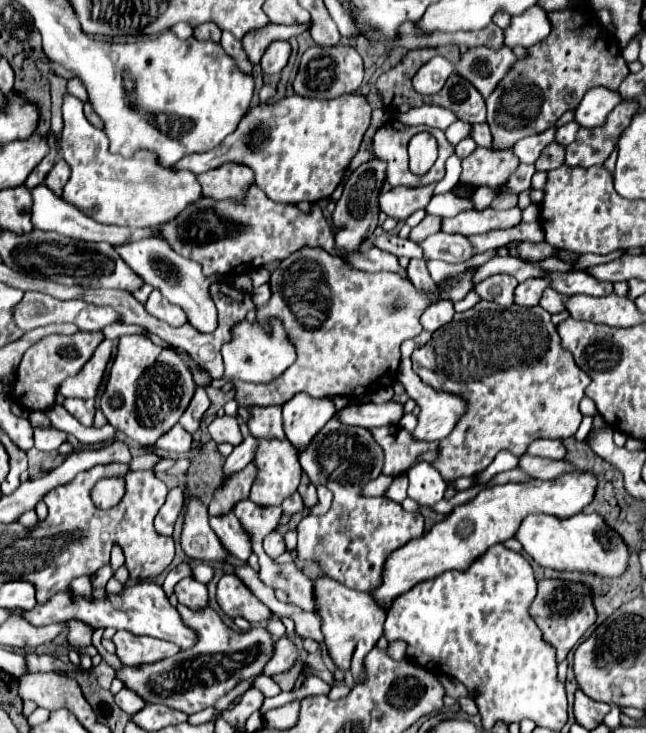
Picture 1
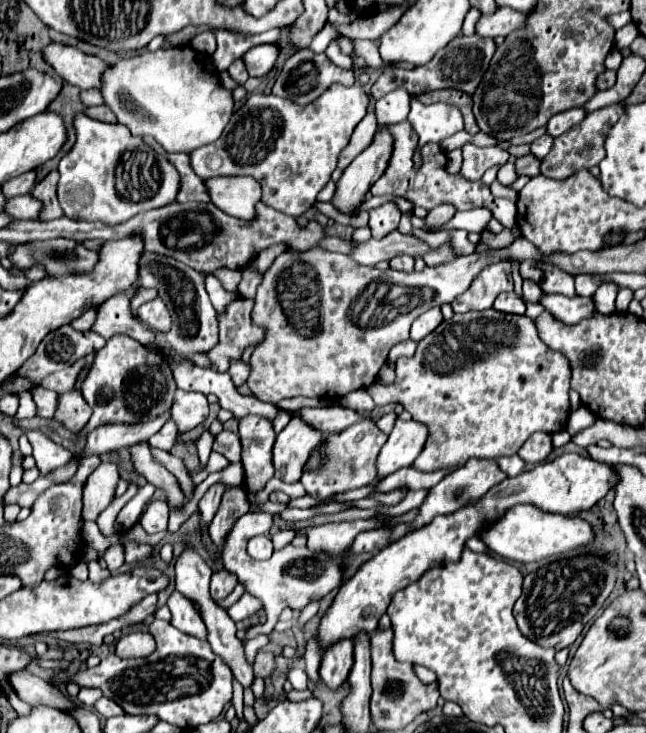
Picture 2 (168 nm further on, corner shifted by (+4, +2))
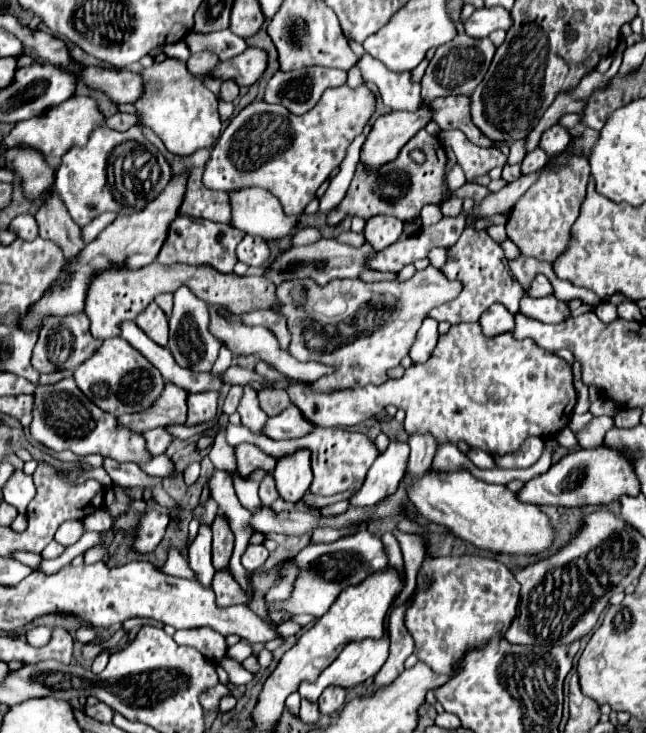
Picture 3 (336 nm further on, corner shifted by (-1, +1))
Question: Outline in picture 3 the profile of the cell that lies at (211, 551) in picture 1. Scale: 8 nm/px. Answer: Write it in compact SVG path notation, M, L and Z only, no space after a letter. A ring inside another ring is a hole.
M73 378L61 380L53 386L37 386L31 436L39 444L51 448L53 452L71 450L77 456L101 454L117 462L135 464L145 464L147 460L153 458L153 454L145 446L145 438L137 432L129 432L129 428L117 426L115 416L91 404L91 400L87 400L87 396L83 396L83 392L77 388Z

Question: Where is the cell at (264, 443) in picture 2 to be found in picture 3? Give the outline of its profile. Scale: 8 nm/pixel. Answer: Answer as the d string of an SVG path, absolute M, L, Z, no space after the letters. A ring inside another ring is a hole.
M245 386L245 394L243 394L243 400L241 400L237 412L241 414L241 424L245 428L249 428L255 434L263 434L263 428L265 428L269 416L261 410L259 400L257 400L257 392L253 388Z

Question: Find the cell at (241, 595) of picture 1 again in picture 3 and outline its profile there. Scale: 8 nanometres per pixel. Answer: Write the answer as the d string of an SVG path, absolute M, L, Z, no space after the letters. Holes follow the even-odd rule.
M217 570L211 588L215 592L219 606L235 606L249 600L249 596L239 588L229 570Z

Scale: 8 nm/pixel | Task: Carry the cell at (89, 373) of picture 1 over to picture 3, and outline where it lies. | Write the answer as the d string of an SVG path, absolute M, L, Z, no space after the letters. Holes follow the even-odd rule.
M59 370L59 372L53 372L53 374L41 374L39 384L41 384L41 386L55 384L55 382L59 382L59 380L63 380L63 378L69 378L71 374L73 374L71 370Z

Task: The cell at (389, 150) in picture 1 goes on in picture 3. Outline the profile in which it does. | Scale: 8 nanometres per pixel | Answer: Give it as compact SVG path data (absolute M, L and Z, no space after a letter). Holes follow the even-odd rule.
M419 132L403 146L403 150L399 152L399 156L393 162L385 164L377 172L371 172L371 178L361 178L361 168L357 168L345 200L335 210L329 212L329 224L333 224L333 226L339 224L347 214L361 216L365 220L375 214L385 214L385 216L395 216L395 218L407 222L407 220L419 216L421 208L427 204L441 204L447 198L459 196L461 200L473 200L473 204L479 206L487 198L487 194L491 194L489 188L485 188L481 184L471 184L471 182L463 184L461 192L449 190L449 186L445 186L445 182L443 182L445 164L447 164L447 154L443 152L437 138ZM413 150L423 150L423 154L425 154L423 164L417 164L415 160L411 160L409 154Z

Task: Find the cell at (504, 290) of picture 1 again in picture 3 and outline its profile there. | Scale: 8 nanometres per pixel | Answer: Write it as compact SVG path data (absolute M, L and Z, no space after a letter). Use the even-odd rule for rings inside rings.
M467 226L463 230L461 238L455 242L455 246L451 246L449 260L443 266L443 272L447 272L447 276L463 280L463 292L453 302L433 308L433 312L429 312L427 316L435 318L437 322L447 320L449 324L477 322L479 316L495 302L505 304L511 312L519 312L519 300L523 298L525 292L523 292L523 288L519 288L517 280L511 276L511 272L507 270L503 260L505 260L503 248L497 242L493 242L485 230L477 232L473 226Z

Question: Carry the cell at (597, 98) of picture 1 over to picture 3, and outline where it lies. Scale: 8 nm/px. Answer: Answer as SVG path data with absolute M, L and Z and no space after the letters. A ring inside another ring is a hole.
M555 124L555 126L551 126L549 130L543 132L539 146L541 146L549 156L557 156L557 154L561 154L561 152L567 148L569 142L571 142L569 130L563 128L563 126L559 126L559 124Z

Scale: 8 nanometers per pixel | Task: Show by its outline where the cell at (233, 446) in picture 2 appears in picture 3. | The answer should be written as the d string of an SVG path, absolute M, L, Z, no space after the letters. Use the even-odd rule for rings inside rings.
M249 442L235 446L235 458L237 458L237 470L243 476L253 472L255 468L263 468L271 472L275 466L275 460L271 456L267 456L263 450L259 450L259 446L249 444Z

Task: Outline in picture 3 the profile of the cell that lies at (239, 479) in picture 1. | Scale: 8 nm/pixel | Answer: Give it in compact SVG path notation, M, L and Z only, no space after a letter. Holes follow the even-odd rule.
M221 512L215 516L211 528L213 528L213 566L215 570L221 570L229 564L235 544L235 534L229 526L229 520Z

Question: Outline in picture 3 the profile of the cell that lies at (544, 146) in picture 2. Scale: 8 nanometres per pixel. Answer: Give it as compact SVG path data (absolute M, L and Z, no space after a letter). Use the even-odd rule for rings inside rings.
M535 148L523 160L523 174L529 174L529 172L535 172L535 170L543 168L547 164L547 160L549 160L547 152L543 152L543 148Z

